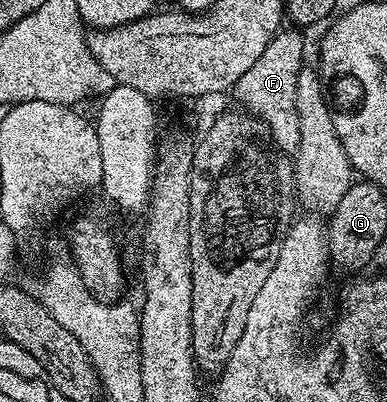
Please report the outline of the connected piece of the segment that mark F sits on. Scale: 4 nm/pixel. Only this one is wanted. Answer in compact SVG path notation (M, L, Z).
M283 29L275 35L268 49L244 77L232 88L232 95L239 99L241 106L252 115L257 115L268 125L274 143L279 151L291 157L300 149L300 113L296 113L296 77L304 65L302 59L302 35L298 29Z

